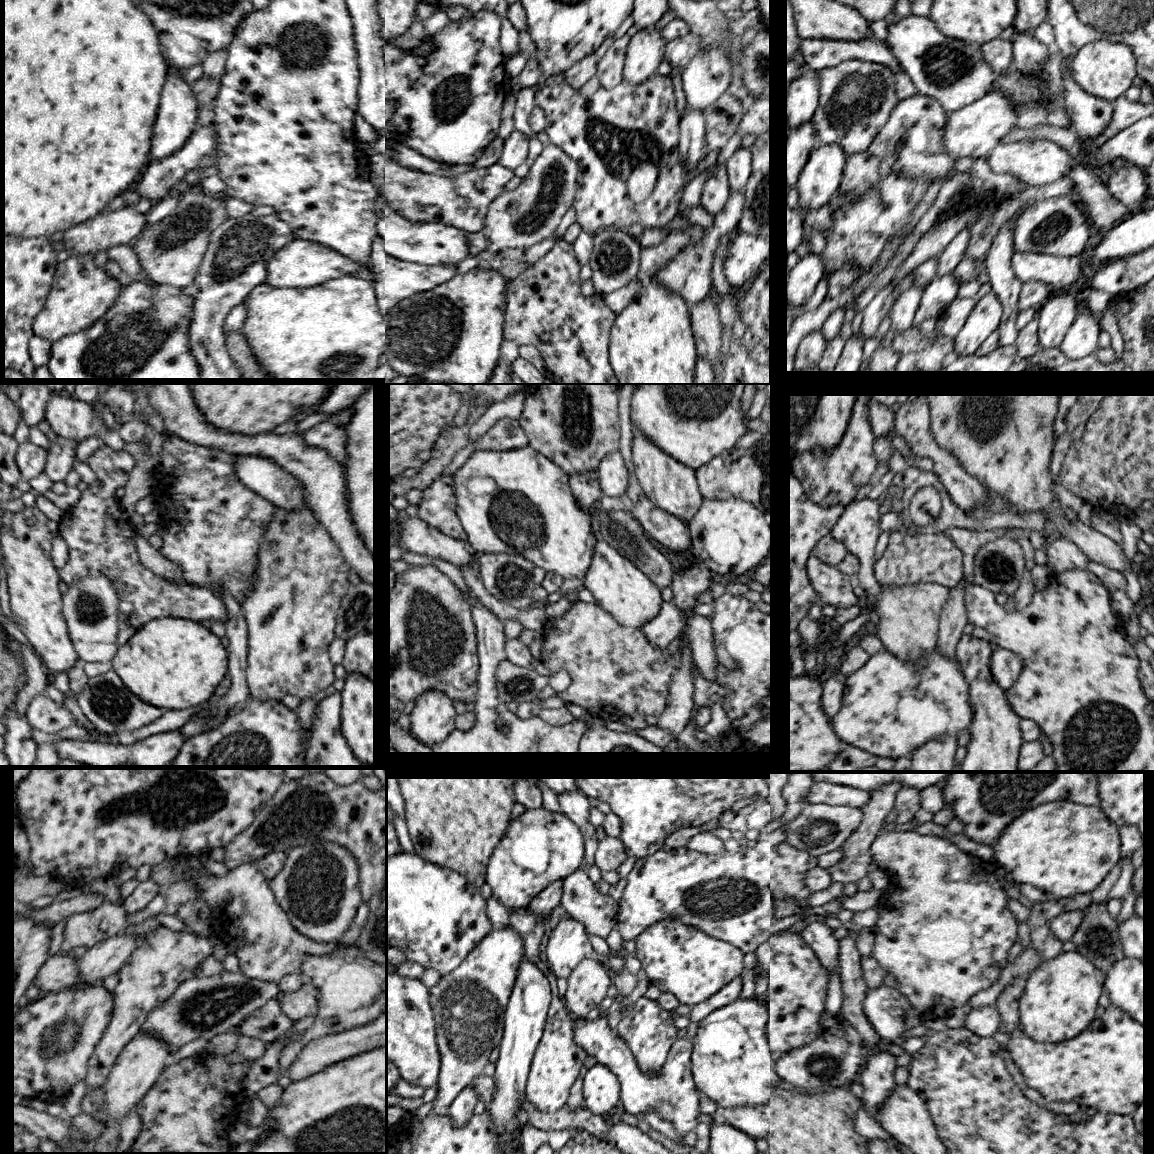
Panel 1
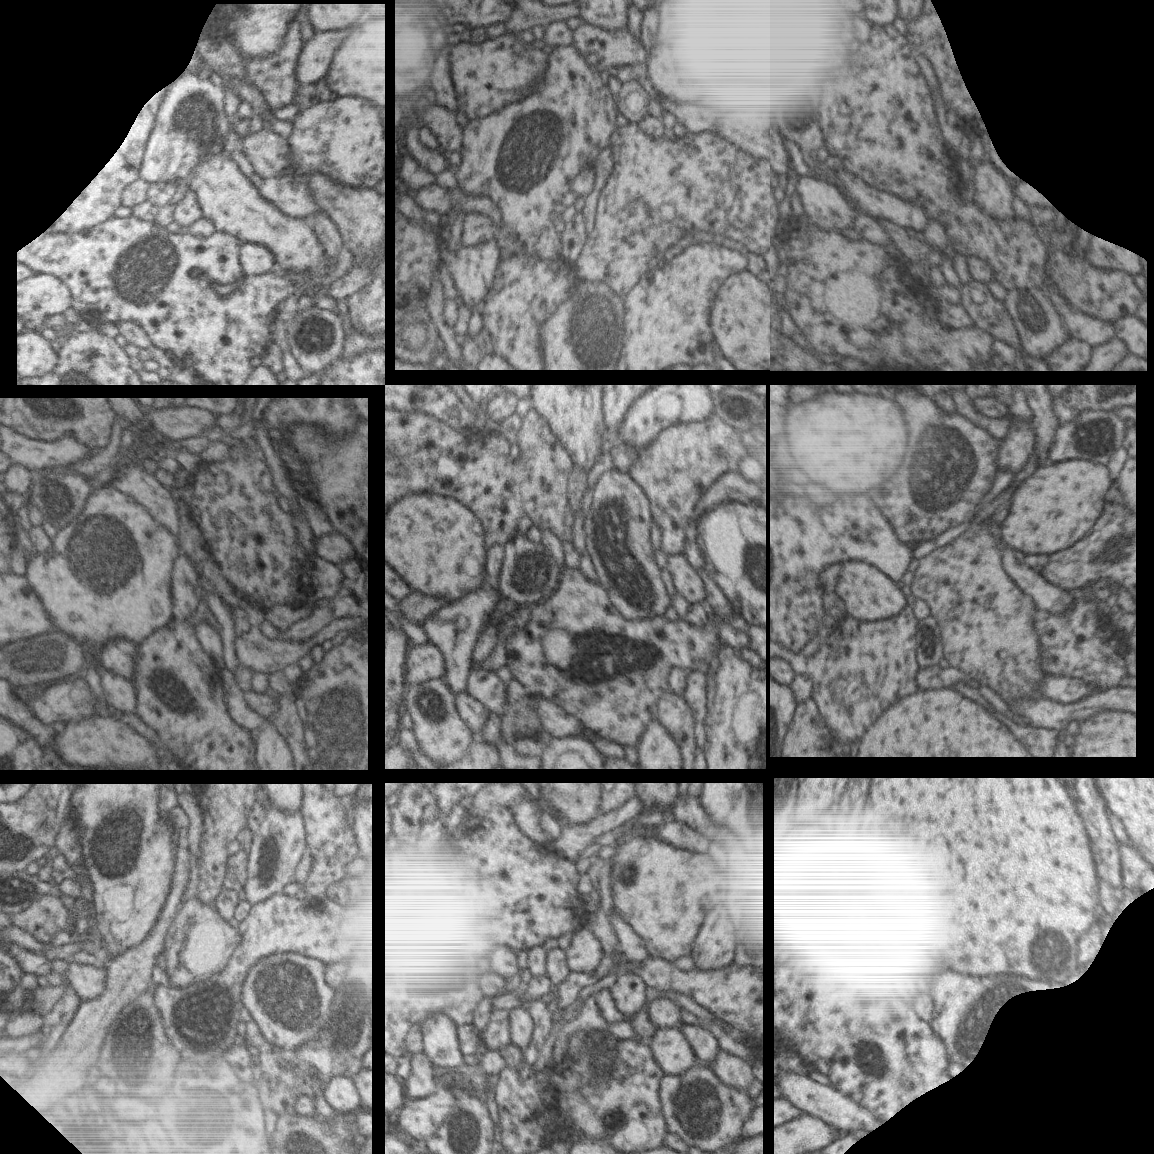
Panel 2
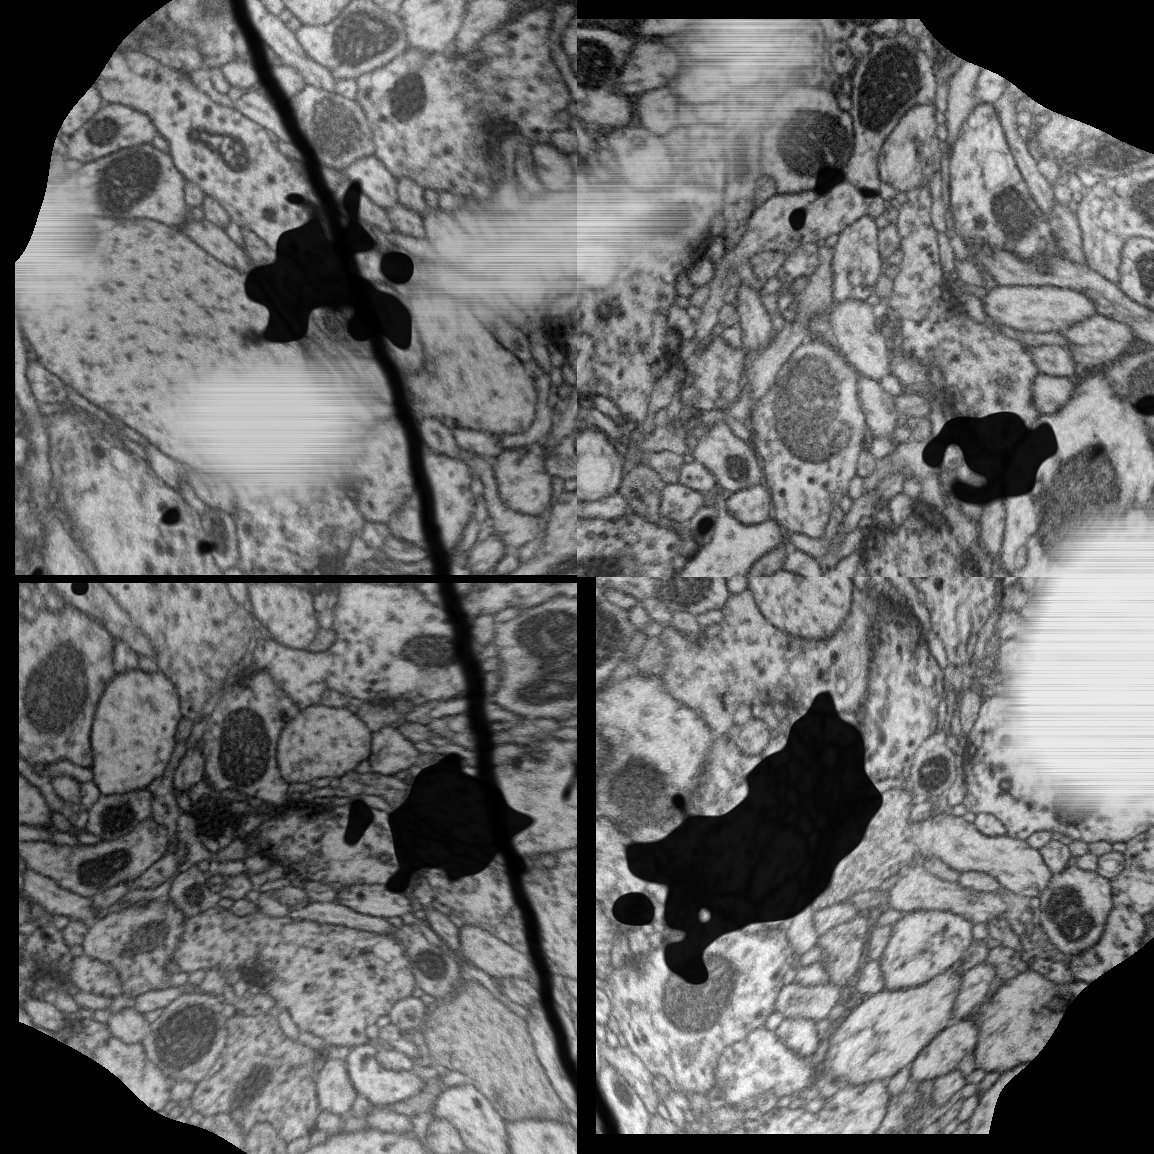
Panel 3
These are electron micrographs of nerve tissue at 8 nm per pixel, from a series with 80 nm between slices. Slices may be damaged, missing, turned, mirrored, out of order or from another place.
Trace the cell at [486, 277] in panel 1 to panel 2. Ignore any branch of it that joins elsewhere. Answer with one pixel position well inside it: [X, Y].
[583, 340]

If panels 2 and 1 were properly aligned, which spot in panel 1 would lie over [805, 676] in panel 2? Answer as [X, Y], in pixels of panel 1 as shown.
[26, 347]

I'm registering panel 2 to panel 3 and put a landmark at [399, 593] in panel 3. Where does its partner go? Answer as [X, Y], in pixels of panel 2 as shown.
[785, 631]

